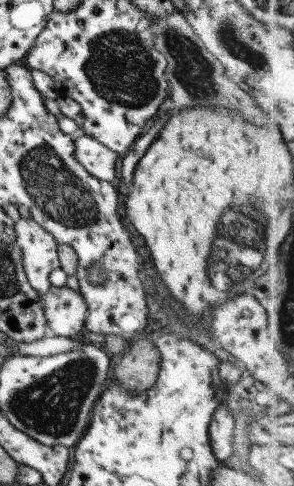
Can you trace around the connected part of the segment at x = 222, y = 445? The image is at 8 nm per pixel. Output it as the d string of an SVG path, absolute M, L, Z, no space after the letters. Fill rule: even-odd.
M220 406L212 413L207 431L209 436L210 452L213 458L221 463L232 455L233 418L229 410Z

